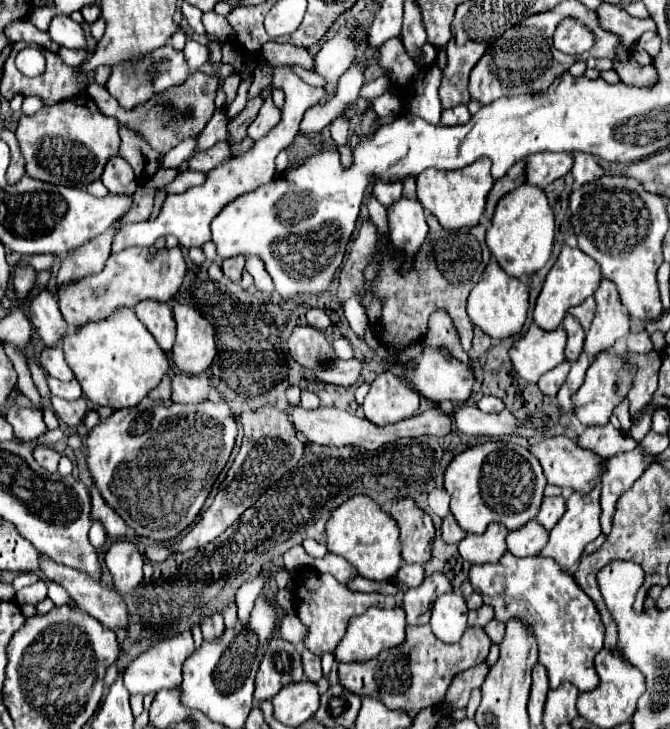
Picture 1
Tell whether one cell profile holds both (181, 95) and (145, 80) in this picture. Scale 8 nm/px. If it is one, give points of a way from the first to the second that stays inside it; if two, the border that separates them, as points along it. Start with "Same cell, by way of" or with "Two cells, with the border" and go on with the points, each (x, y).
Two cells, with the border (137, 107), (145, 105), (146, 102), (151, 101), (158, 94), (173, 89), (174, 86), (182, 85), (191, 76), (192, 72)

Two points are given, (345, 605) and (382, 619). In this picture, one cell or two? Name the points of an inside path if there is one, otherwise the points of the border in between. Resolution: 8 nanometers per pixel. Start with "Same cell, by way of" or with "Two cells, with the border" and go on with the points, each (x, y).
Two cells, with the border (334, 652), (342, 638), (344, 638), (352, 618), (365, 614), (366, 610), (369, 610), (371, 607), (385, 608)

